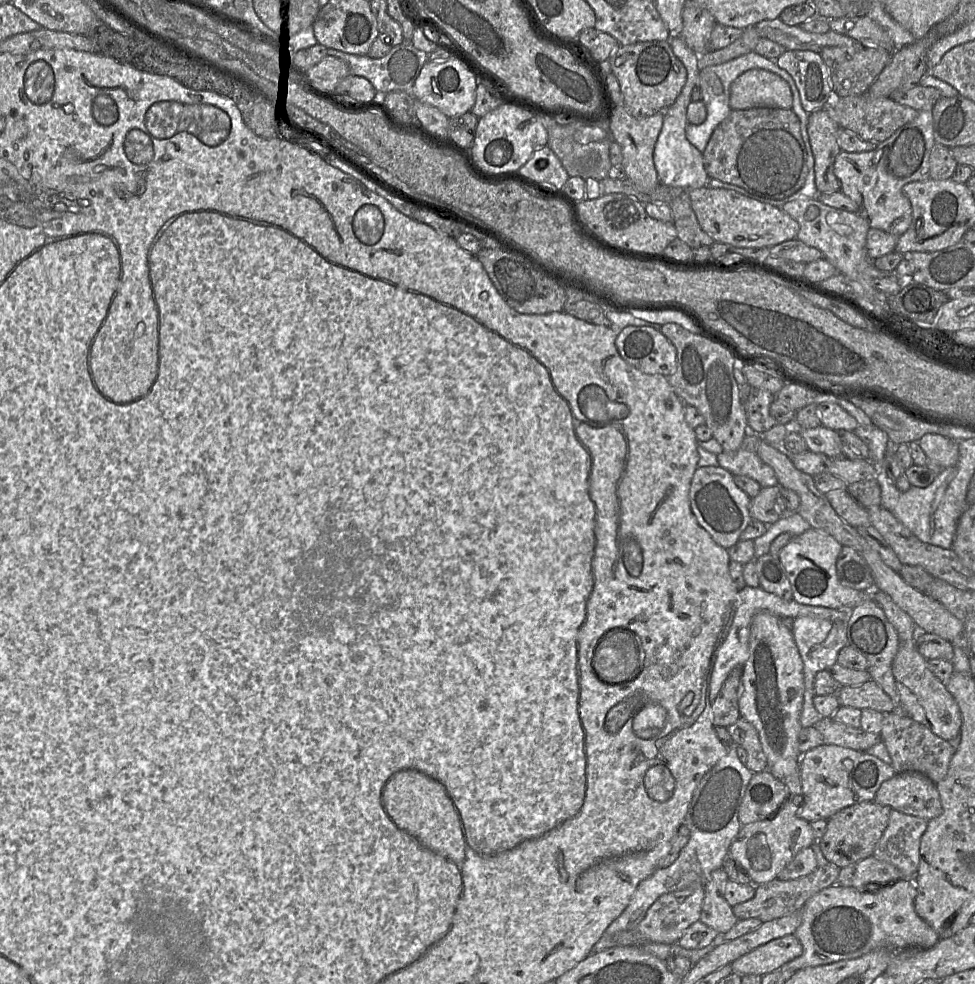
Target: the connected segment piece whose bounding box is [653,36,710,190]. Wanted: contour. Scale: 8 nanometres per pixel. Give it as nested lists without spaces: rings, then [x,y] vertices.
[[[680,36],[671,37],[669,43],[675,56],[687,69],[687,81],[680,95],[673,105],[664,112],[664,120],[661,132],[654,148],[654,165],[661,184],[676,189],[696,189],[708,186],[710,177],[705,169],[703,154],[686,137],[687,107],[690,104],[690,92],[695,86],[699,86],[699,58]]]

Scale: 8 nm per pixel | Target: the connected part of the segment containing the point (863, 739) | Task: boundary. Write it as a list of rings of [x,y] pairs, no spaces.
[[[821,719],[813,725],[823,736],[824,744],[836,745],[857,751],[866,751],[881,741],[880,734],[869,733],[832,719]]]

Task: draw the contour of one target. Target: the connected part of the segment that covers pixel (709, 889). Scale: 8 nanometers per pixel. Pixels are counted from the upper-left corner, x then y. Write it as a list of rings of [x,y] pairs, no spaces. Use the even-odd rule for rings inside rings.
[[[723,868],[714,870],[704,885],[704,899],[700,914],[702,923],[723,935],[738,921],[724,897],[724,889],[728,881]]]

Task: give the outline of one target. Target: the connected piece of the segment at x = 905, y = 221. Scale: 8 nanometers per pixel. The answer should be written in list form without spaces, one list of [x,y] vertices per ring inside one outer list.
[[[920,111],[911,122],[899,128],[868,152],[843,152],[835,159],[833,171],[841,183],[841,192],[861,208],[871,228],[902,236],[912,221],[912,206],[902,188],[911,182],[929,180],[929,158],[936,144],[932,111]]]

